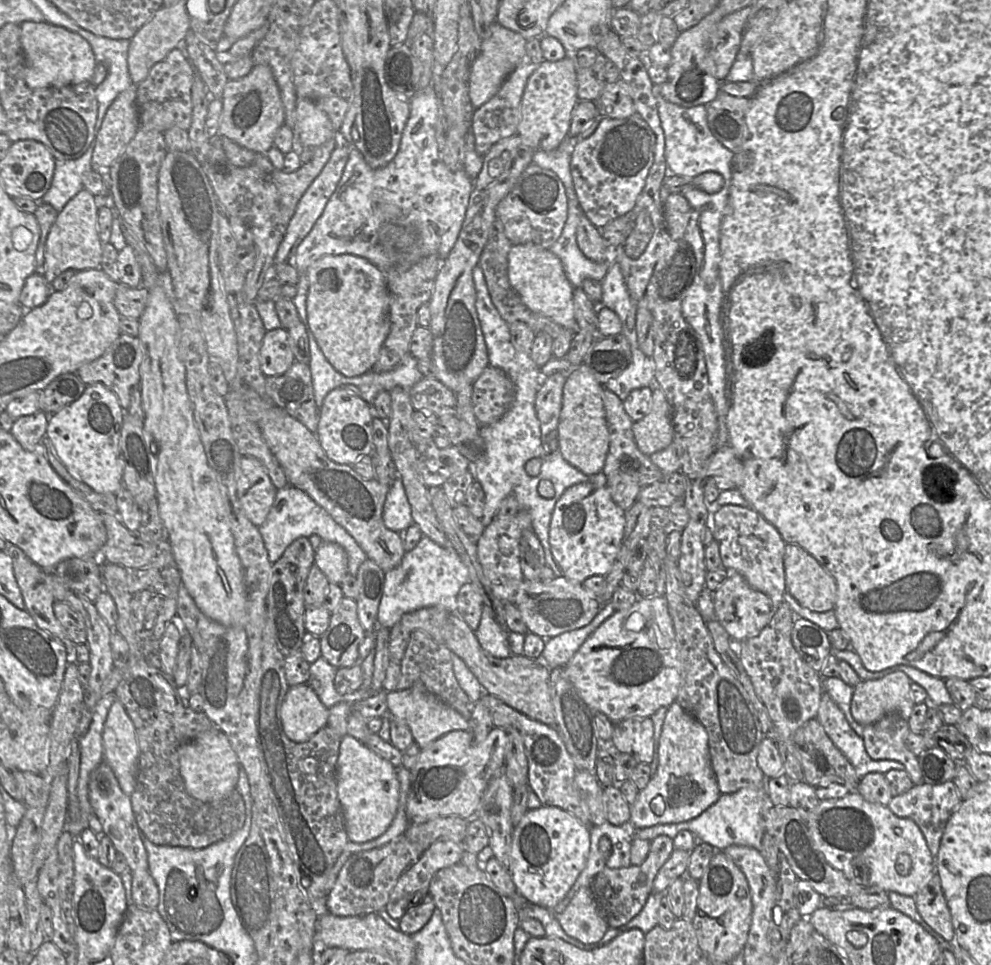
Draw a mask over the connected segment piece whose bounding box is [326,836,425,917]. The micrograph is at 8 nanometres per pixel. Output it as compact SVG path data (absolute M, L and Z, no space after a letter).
M402 836L386 845L352 854L340 869L333 888L327 894L328 912L348 917L385 910L399 877L419 860L424 851L420 845Z

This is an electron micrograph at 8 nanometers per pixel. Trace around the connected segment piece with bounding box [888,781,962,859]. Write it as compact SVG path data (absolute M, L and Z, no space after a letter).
M953 781L935 785L924 782L920 785L914 785L901 795L893 796L888 807L896 816L912 819L918 825L935 859L946 824L961 801L962 797Z

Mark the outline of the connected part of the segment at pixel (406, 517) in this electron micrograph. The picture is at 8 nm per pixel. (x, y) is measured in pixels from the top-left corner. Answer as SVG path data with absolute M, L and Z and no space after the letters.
M399 477L391 484L383 508L385 526L396 532L406 531L412 524L411 506Z

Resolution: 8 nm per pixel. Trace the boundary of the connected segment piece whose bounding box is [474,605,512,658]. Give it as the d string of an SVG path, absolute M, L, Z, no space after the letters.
M483 605L482 616L478 628L474 631L481 647L496 658L507 658L512 653L509 647L506 629L498 623L493 611Z

